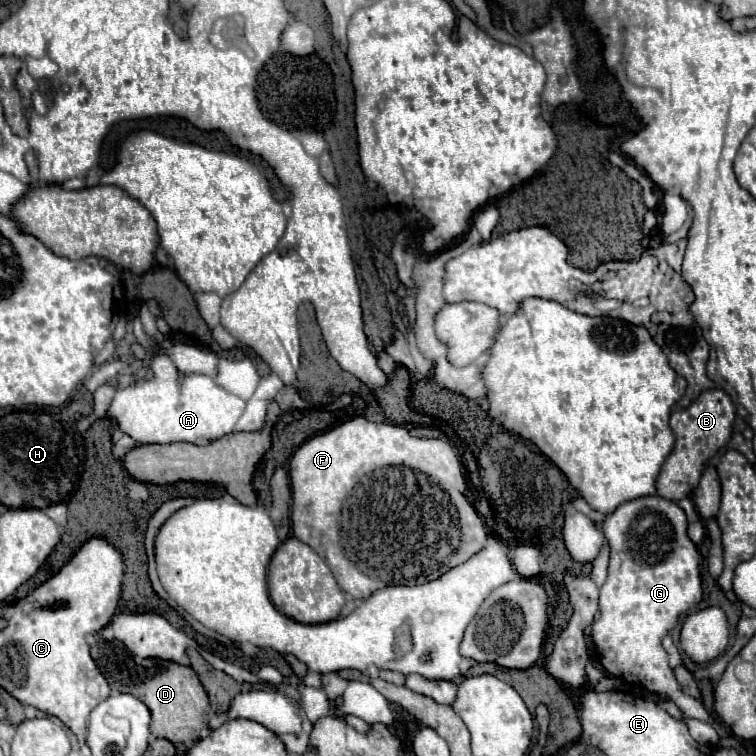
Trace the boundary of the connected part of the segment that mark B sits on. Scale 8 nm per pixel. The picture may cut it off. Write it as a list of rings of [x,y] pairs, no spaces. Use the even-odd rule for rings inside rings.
[[[708,389],[688,409],[672,413],[670,427],[676,435],[676,443],[656,479],[658,497],[678,503],[680,499],[692,495],[692,491],[698,487],[706,461],[728,445],[734,429],[734,417],[736,417],[734,405],[722,389]]]

